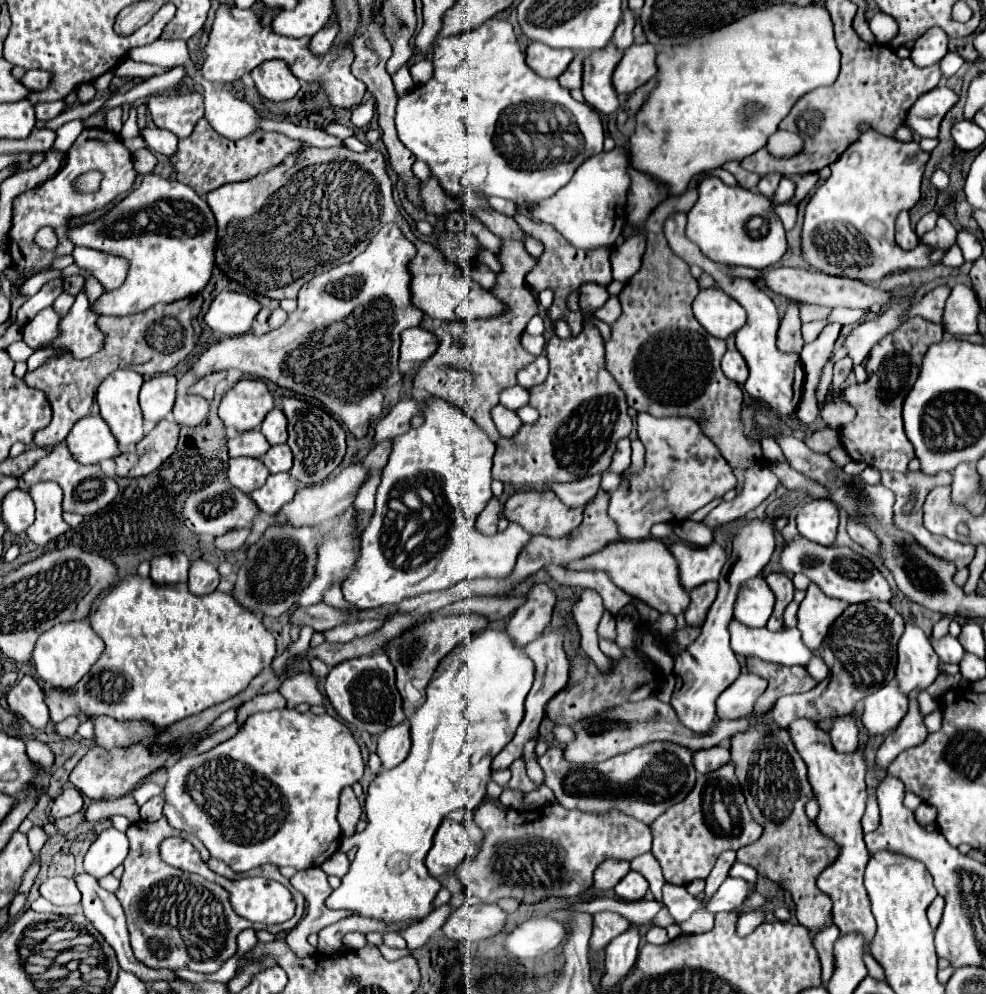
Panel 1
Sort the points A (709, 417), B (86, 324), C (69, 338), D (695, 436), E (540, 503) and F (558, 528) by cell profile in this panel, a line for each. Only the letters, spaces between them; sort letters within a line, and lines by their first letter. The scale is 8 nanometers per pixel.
A
B C
D
E F

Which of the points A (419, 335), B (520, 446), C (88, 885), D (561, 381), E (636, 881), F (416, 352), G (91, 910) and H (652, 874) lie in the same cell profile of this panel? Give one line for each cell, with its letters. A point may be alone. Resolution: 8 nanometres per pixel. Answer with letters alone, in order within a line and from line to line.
A F
B D
C G
E
H

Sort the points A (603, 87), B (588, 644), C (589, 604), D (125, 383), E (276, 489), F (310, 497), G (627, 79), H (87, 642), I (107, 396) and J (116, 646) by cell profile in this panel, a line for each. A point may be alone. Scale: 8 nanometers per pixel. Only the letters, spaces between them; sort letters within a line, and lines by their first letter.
A
B C
D I
E
F
G
H
J

